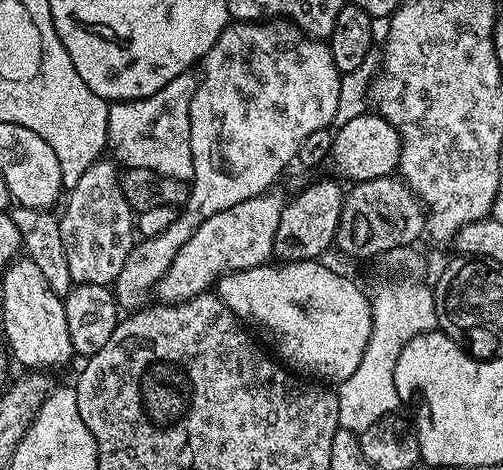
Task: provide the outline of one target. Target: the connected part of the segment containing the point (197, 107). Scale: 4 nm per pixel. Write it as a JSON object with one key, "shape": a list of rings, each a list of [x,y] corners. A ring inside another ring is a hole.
{"shape":[[[266,19],[226,25],[219,39],[215,39],[215,47],[211,47],[204,61],[200,62],[200,69],[197,90],[189,100],[193,160],[189,198],[180,210],[181,217],[174,216],[169,226],[160,229],[153,237],[138,240],[127,255],[123,271],[119,271],[111,286],[118,306],[125,311],[136,311],[150,300],[159,279],[167,275],[167,267],[171,267],[179,247],[183,247],[183,243],[199,231],[203,222],[211,219],[211,215],[219,215],[219,211],[227,211],[227,207],[235,207],[235,203],[255,199],[259,194],[272,190],[281,172],[296,162],[303,139],[314,131],[330,128],[334,124],[332,121],[338,120],[343,74],[335,67],[328,44],[321,39],[306,37],[292,21]]]}

